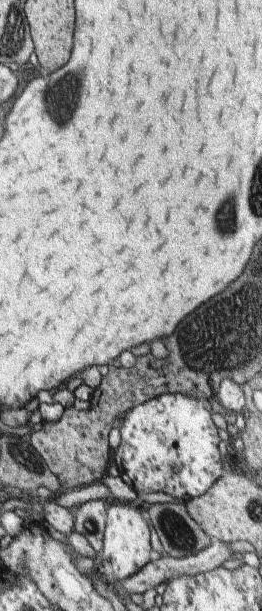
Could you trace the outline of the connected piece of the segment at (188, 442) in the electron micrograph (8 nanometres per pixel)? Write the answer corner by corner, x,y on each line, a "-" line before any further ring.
162,394
122,415
121,445
113,451
121,479
135,492
164,492
178,497
185,503
204,495
207,489
223,475
223,465
218,449
218,428
212,421
209,401
191,398
182,394

